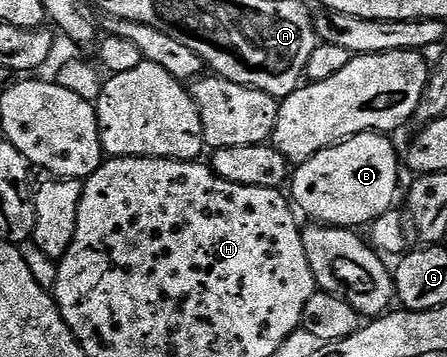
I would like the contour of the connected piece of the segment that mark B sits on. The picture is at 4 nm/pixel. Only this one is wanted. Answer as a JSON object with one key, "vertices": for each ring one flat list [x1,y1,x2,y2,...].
{"vertices":[[381,132,360,133,312,155,312,159,293,170,288,185,293,204,302,208,311,222,337,225,340,229,366,227,380,215,391,212,390,204,398,193,400,153,389,139]]}

